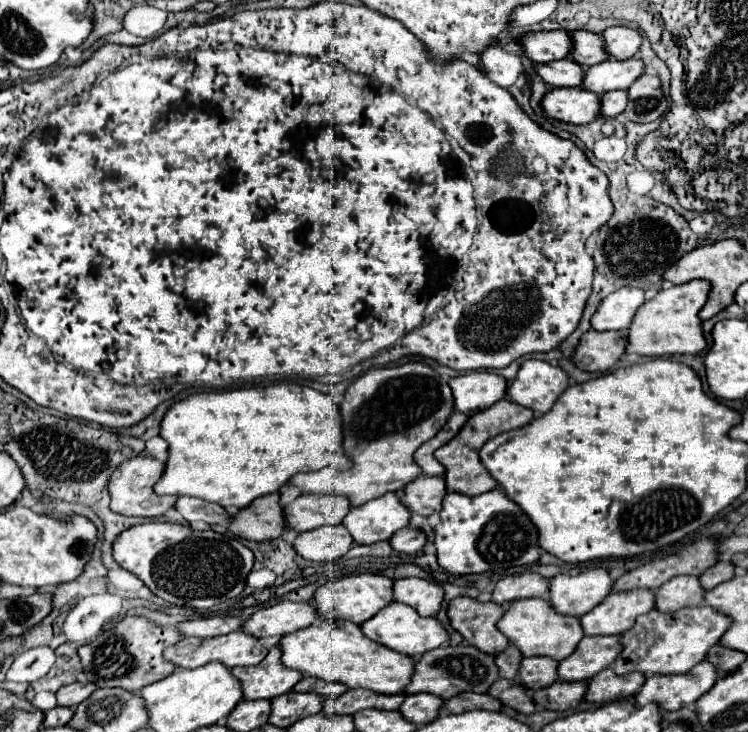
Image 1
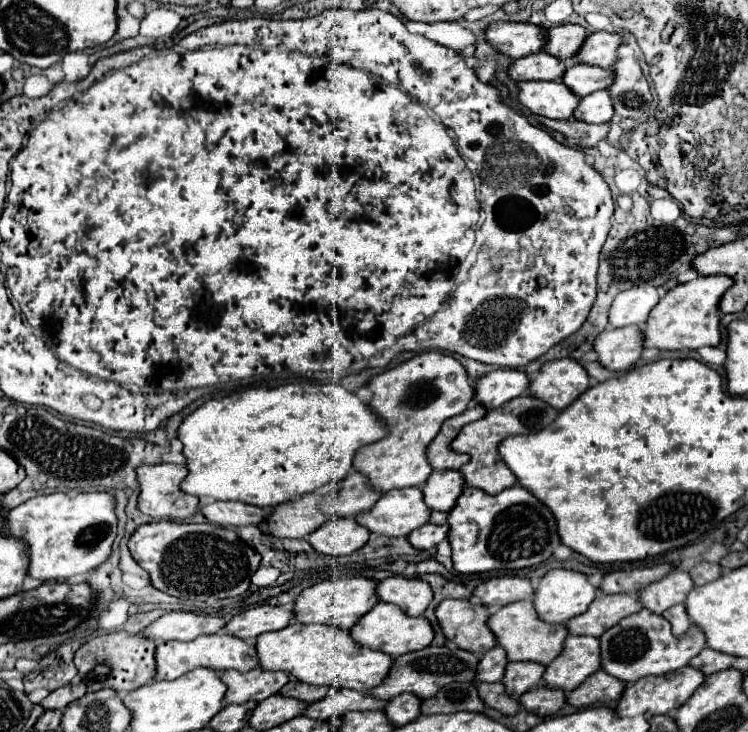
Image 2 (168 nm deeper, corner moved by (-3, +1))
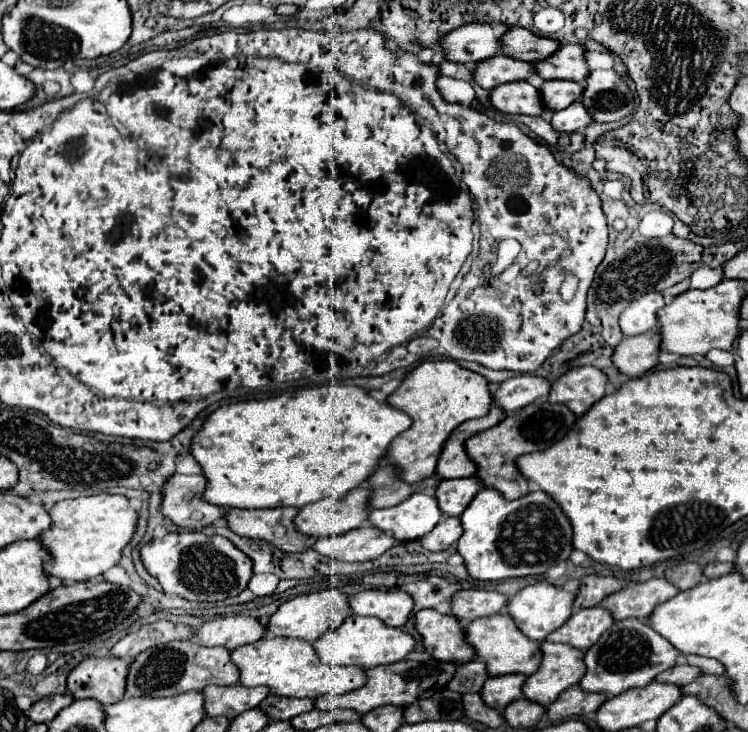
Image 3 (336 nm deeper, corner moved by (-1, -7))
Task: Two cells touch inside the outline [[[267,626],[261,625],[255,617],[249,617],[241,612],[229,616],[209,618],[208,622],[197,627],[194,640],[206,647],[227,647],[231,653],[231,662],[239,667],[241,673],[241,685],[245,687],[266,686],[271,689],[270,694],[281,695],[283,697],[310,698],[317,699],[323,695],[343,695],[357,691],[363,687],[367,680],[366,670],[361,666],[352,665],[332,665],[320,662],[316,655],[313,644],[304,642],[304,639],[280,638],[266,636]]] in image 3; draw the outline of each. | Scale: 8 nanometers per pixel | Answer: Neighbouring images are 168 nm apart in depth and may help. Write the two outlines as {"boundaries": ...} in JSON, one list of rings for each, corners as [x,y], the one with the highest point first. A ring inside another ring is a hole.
{"boundaries":[[[[237,612],[229,616],[209,618],[208,622],[203,624],[202,627],[196,628],[194,640],[206,647],[227,647],[229,651],[233,652],[238,647],[255,643],[255,641],[264,638],[266,631],[267,626],[261,625],[255,617],[249,617]]],[[[264,636],[264,638],[255,641],[255,643],[236,648],[231,653],[231,662],[234,663],[234,666],[239,667],[241,676],[238,683],[249,688],[266,686],[271,689],[270,694],[281,695],[283,697],[317,699],[327,694],[343,695],[344,693],[357,691],[357,688],[363,687],[367,680],[366,670],[364,667],[332,665],[320,662],[313,644],[304,642],[304,639],[297,638]]]]}

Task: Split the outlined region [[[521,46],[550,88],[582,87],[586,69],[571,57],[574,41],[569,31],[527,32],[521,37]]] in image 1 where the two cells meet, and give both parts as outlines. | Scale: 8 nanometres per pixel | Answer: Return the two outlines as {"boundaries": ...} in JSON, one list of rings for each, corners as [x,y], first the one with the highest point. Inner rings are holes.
{"boundaries":[[[[564,29],[531,31],[522,35],[521,46],[534,63],[547,64],[571,57],[574,41],[571,33]]],[[[573,57],[565,60],[556,60],[553,63],[535,64],[535,70],[549,87],[582,87],[586,69]]]]}

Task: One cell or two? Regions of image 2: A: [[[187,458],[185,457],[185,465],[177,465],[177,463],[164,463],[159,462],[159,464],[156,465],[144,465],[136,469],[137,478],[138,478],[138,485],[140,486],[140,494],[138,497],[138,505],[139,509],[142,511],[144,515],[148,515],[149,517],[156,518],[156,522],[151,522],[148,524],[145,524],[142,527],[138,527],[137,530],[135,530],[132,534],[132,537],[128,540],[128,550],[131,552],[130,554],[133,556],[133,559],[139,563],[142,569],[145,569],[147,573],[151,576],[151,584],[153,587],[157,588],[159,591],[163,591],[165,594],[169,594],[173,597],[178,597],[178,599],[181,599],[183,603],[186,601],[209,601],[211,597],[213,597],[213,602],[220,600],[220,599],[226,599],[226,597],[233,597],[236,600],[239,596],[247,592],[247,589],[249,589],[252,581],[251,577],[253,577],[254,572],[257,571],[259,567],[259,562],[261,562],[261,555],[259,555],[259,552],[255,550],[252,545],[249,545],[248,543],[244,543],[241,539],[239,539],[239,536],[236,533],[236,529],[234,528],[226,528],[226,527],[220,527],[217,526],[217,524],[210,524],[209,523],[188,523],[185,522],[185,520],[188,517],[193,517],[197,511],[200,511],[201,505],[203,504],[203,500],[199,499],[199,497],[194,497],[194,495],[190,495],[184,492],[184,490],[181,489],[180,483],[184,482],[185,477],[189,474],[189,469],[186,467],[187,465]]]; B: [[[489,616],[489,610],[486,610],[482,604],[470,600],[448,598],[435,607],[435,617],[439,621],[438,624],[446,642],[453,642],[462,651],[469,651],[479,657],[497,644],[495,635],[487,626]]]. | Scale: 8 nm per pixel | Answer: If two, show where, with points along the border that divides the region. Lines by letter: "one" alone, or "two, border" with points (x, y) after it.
A: two, border (157, 519), (171, 519), (184, 521)
B: one

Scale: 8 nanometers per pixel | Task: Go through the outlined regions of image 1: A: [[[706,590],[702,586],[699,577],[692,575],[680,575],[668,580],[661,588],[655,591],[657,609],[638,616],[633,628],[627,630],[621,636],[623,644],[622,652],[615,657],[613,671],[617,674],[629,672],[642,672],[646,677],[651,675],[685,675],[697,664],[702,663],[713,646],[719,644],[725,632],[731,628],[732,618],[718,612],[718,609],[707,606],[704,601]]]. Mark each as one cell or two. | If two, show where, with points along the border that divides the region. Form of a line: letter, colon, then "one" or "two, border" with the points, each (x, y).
A: two, border (704, 603), (681, 607), (675, 611), (657, 609)

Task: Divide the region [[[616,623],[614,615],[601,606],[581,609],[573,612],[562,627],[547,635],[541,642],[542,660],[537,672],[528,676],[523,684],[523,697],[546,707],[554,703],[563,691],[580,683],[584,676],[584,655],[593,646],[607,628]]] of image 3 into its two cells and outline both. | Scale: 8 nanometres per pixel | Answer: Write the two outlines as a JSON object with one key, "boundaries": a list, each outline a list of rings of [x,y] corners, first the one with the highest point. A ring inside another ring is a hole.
{"boundaries":[[[[601,606],[573,612],[562,627],[547,635],[546,641],[571,645],[583,652],[593,646],[607,628],[616,623],[614,615]]],[[[541,642],[542,660],[537,672],[523,684],[523,697],[546,707],[584,676],[585,652],[566,644]]]]}

